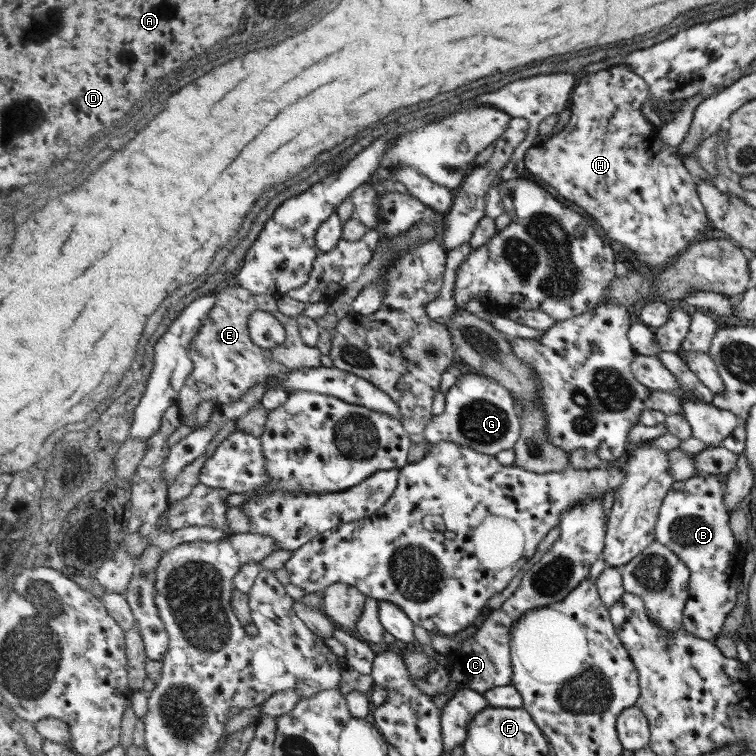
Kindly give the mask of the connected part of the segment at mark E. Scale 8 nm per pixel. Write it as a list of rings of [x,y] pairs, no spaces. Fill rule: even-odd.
[[[240,284],[227,287],[217,293],[218,301],[211,309],[207,320],[191,343],[193,372],[187,377],[187,383],[181,390],[179,408],[183,421],[193,415],[205,401],[217,401],[219,405],[239,402],[243,396],[257,385],[265,385],[280,374],[288,374],[296,368],[321,367],[319,348],[304,343],[300,326],[296,320],[286,314],[280,314],[278,297],[267,294],[255,294]],[[258,310],[279,316],[287,329],[286,341],[277,348],[261,348],[250,335],[250,318]]]

